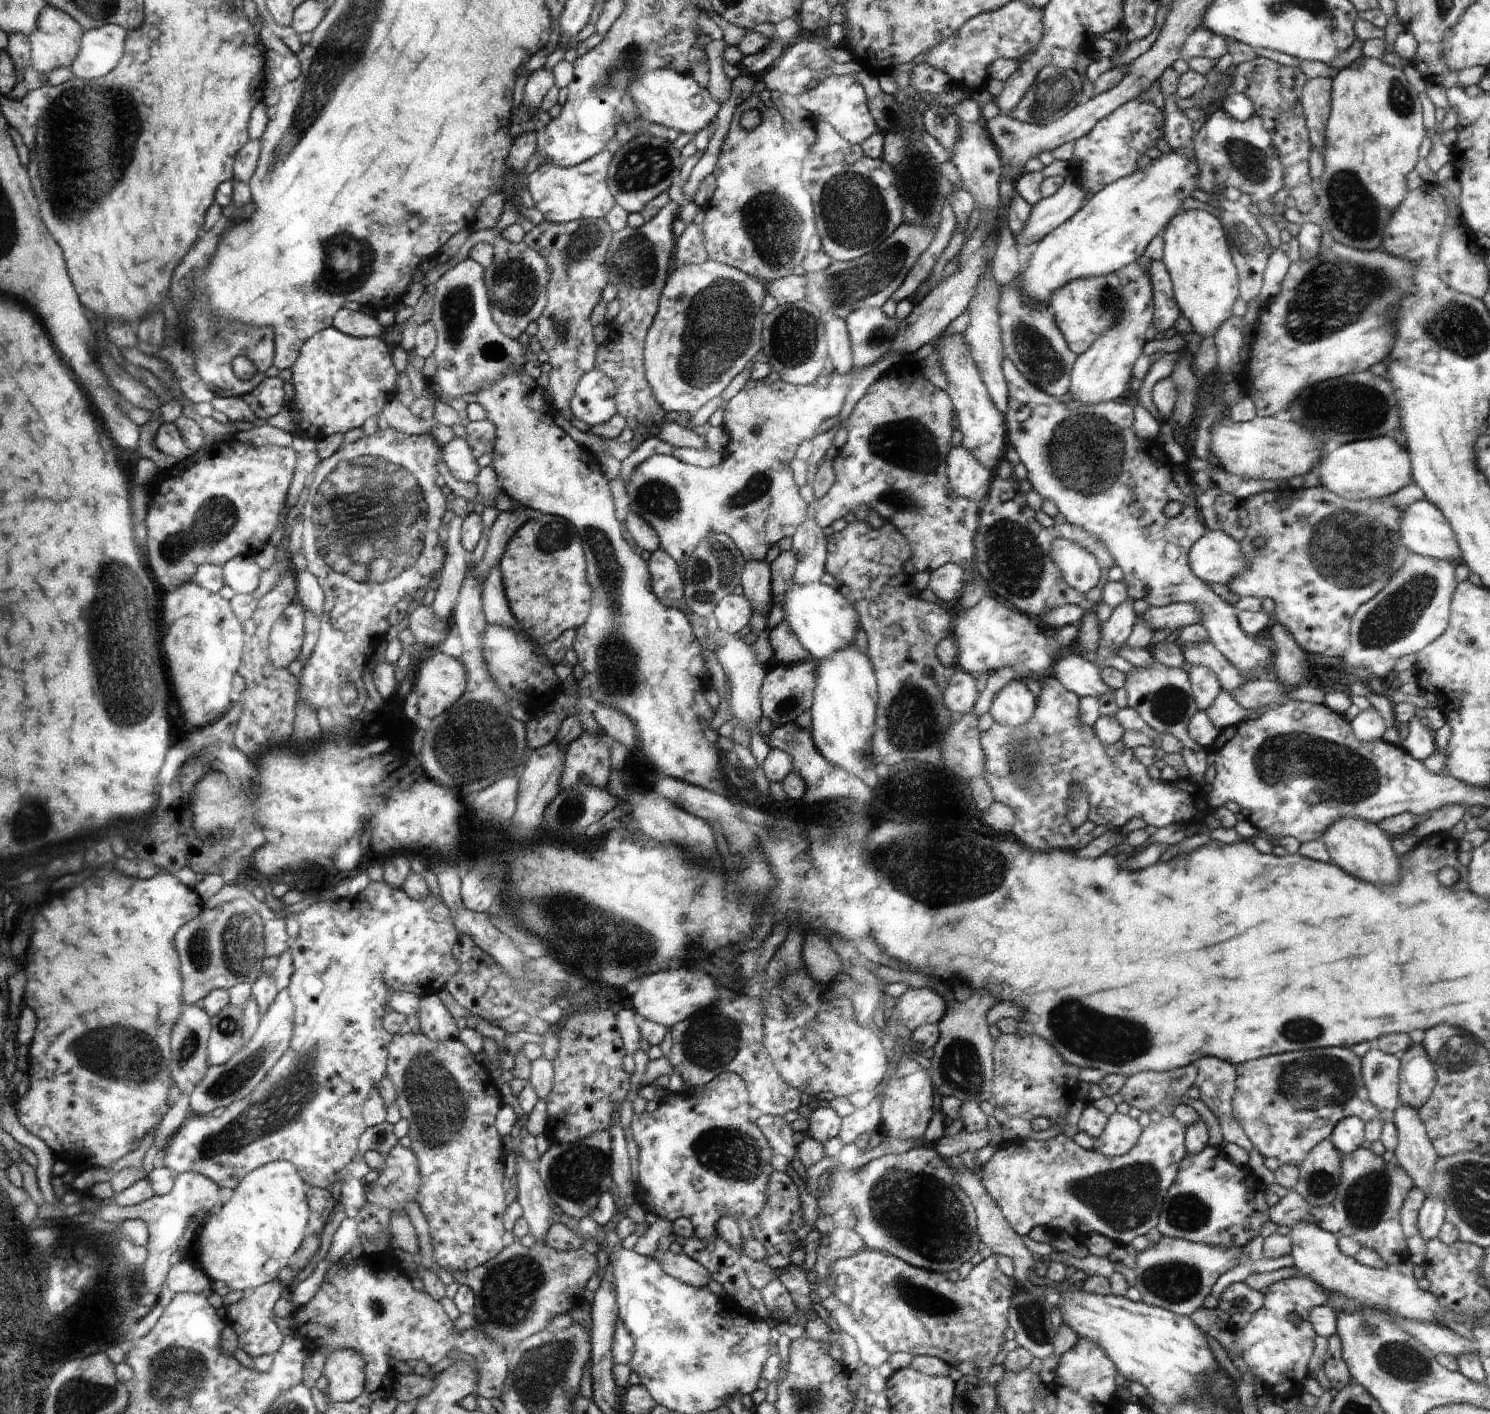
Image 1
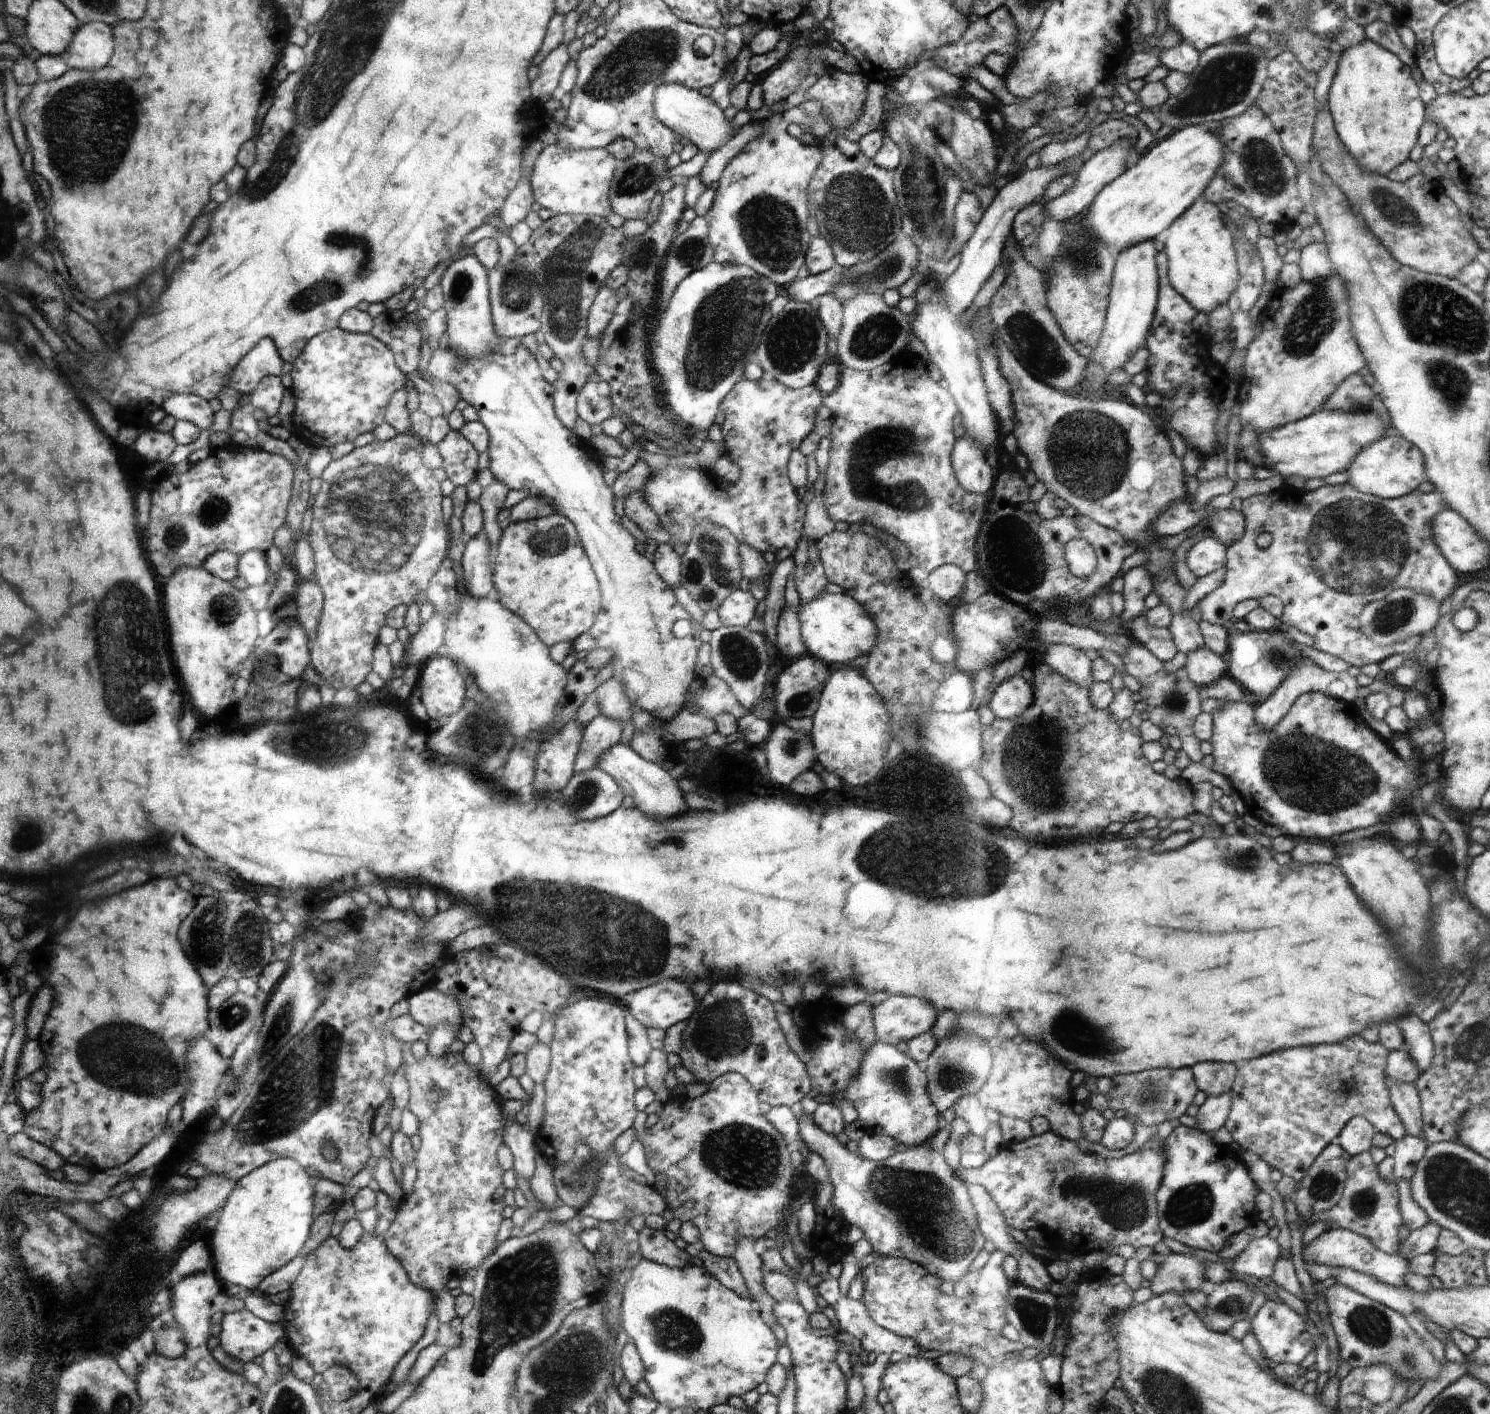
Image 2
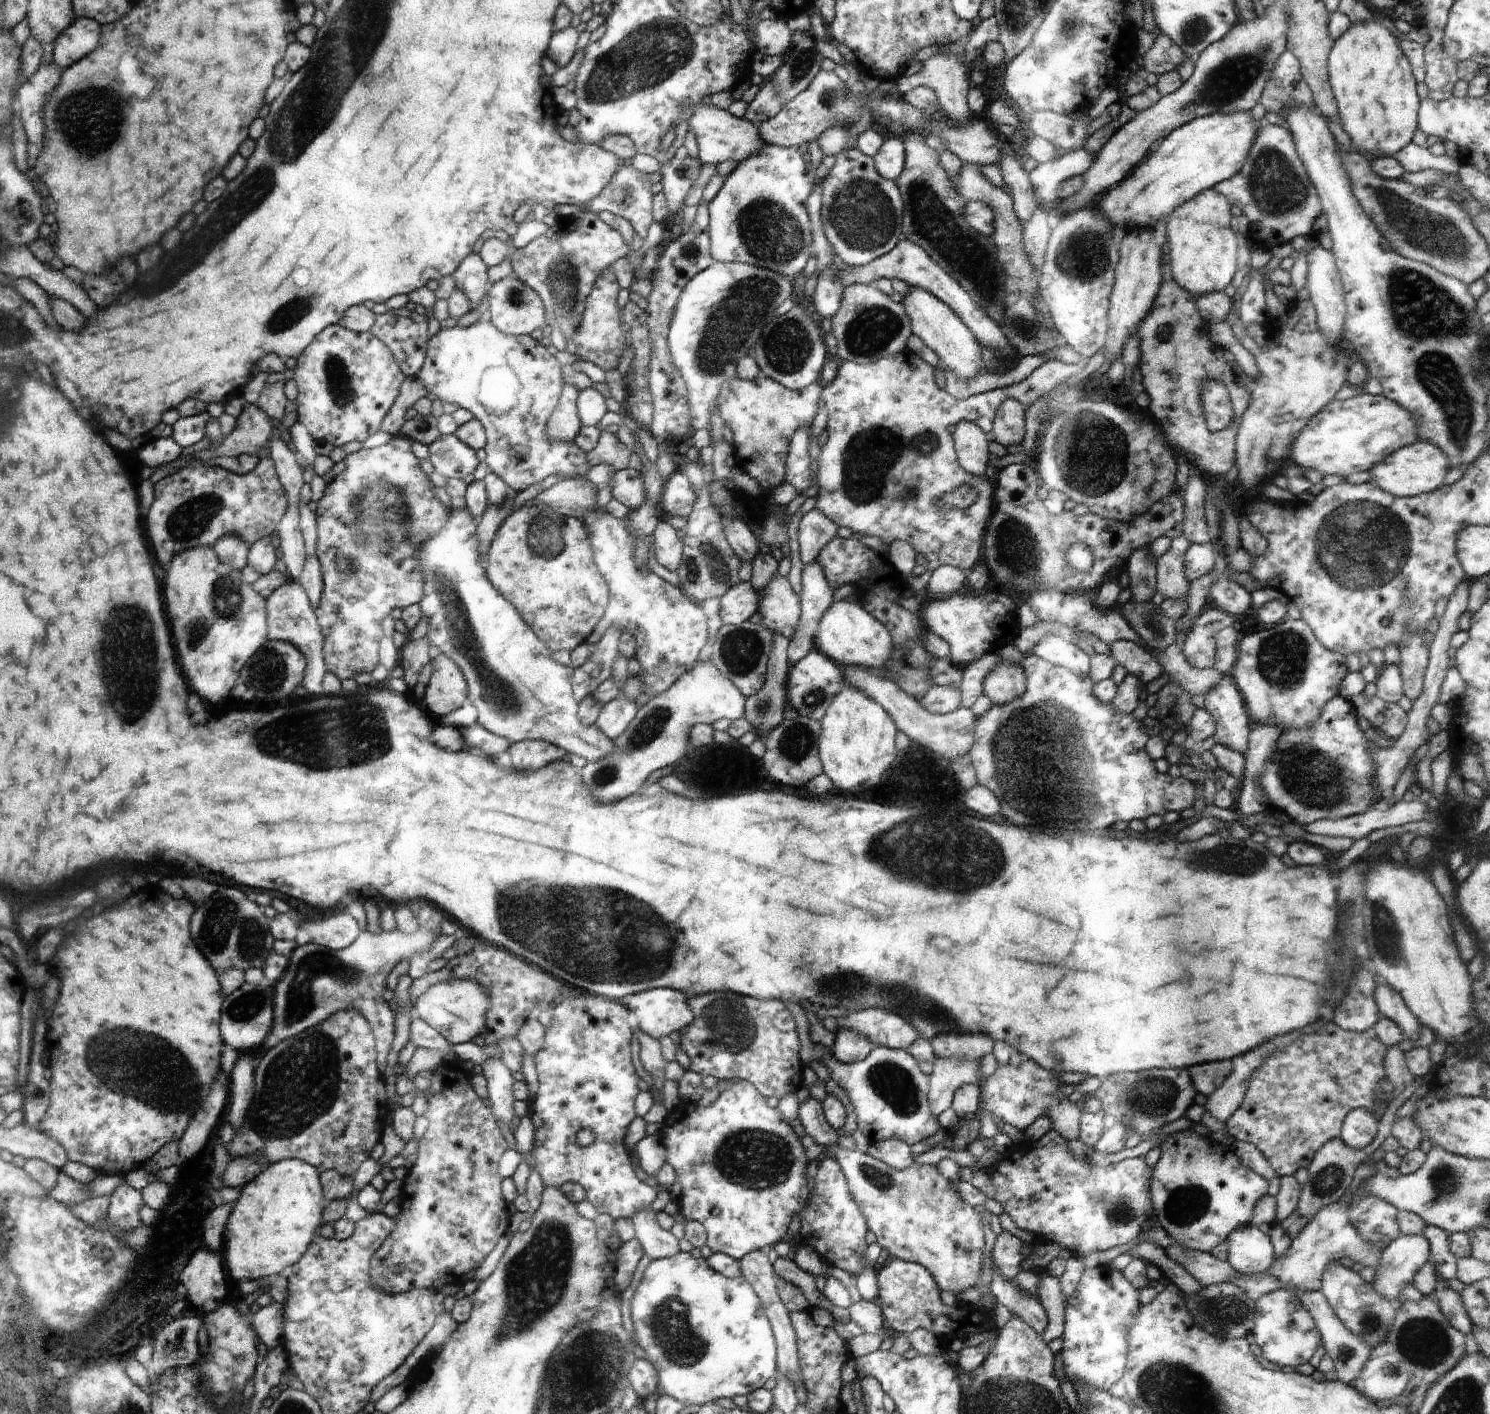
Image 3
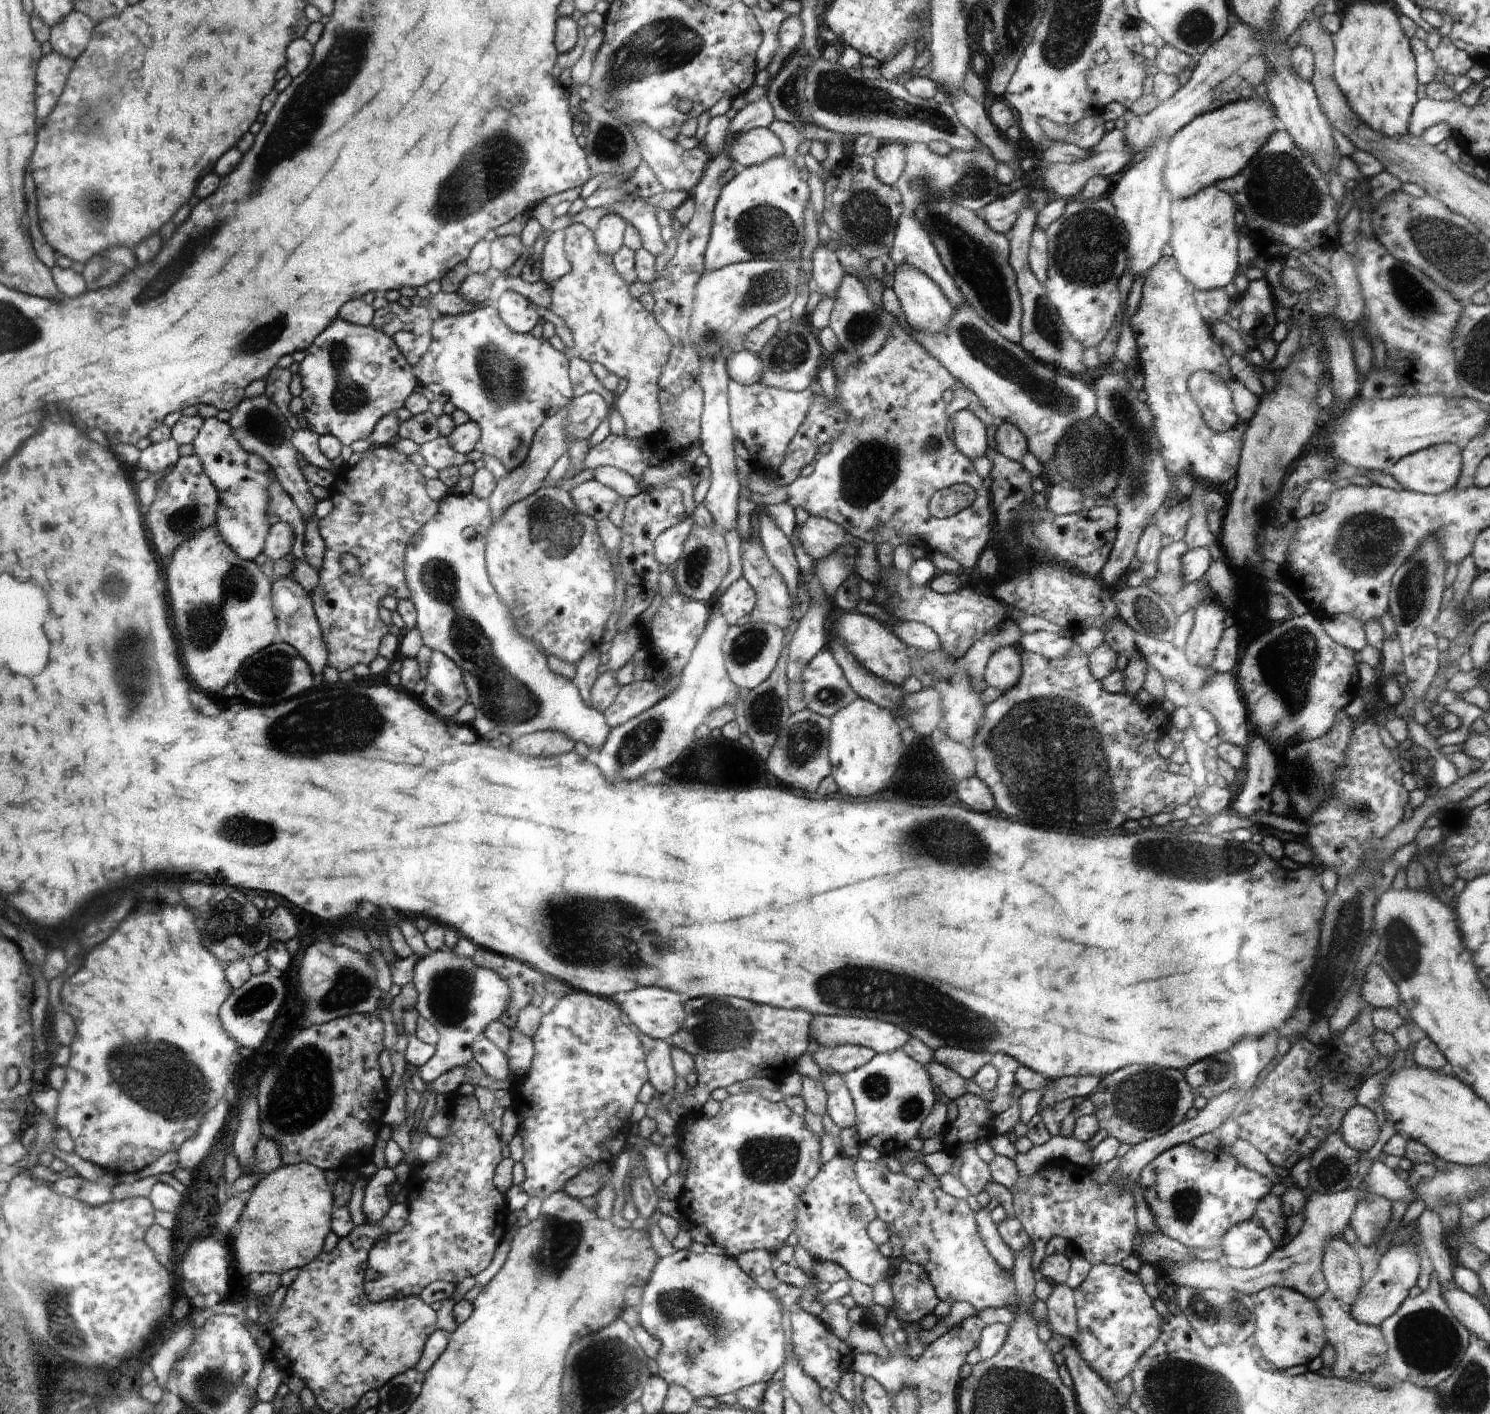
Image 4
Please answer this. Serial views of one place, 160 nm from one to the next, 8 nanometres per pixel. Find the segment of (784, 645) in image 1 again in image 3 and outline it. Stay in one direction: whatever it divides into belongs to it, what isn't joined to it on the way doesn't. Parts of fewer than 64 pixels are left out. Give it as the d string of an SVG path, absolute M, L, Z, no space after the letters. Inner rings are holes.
M778 574L758 594L757 612L762 615L764 626L775 633L792 639L798 624L801 608L799 595L794 593L789 576Z

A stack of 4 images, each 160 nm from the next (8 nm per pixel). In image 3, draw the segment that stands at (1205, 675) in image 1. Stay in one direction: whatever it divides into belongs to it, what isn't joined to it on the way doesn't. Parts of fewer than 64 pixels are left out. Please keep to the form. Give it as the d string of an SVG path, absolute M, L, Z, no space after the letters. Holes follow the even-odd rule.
M1205 609L1196 617L1186 636L1182 652L1186 660L1199 669L1212 669L1215 665L1217 646L1214 635L1234 617L1222 609Z

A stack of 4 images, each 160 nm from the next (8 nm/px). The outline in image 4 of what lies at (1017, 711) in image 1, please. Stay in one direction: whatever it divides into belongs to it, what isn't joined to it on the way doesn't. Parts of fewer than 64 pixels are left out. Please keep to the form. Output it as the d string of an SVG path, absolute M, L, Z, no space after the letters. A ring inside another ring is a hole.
M1014 645L1005 646L989 656L983 672L988 687L997 688L1003 693L1018 682L1021 673L1020 651Z

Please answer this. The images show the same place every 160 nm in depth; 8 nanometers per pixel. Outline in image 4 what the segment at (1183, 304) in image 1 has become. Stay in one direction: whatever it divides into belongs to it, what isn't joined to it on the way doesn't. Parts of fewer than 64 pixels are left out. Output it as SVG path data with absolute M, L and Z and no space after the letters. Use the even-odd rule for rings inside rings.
M1208 186L1194 196L1176 197L1172 202L1171 237L1173 257L1178 272L1192 283L1194 290L1224 289L1241 268L1236 258L1239 229L1236 226L1237 204L1216 186Z

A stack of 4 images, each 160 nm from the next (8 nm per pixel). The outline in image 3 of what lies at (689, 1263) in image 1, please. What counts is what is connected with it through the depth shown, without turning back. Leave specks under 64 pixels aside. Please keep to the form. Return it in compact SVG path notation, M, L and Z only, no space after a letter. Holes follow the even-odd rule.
M652 1207L639 1210L632 1216L635 1237L642 1245L643 1254L648 1254L653 1259L665 1259L678 1254L678 1240L676 1237L656 1222L657 1214L652 1212Z

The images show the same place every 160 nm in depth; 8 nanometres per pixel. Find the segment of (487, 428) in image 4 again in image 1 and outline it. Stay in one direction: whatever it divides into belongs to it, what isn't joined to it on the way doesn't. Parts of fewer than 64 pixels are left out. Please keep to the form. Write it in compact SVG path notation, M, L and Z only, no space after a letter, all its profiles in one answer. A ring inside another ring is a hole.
M524 366L504 371L493 383L488 383L476 393L478 403L486 410L487 419L495 428L495 441L490 466L496 471L497 485L508 494L516 505L558 515L568 519L578 531L583 550L588 550L588 582L596 590L596 602L591 602L592 618L576 630L573 650L586 676L579 681L583 688L592 688L592 698L616 710L626 713L633 720L638 734L638 744L648 758L647 765L667 777L680 779L709 791L725 795L722 784L716 782L716 750L704 738L698 714L694 712L694 694L700 688L700 677L706 677L702 658L702 646L694 638L692 626L676 607L667 607L655 594L648 558L628 542L628 530L624 530L624 518L616 510L616 490L612 490L612 478L604 474L597 457L560 422L556 422L557 410L548 400L549 390L538 385L536 378L525 371Z

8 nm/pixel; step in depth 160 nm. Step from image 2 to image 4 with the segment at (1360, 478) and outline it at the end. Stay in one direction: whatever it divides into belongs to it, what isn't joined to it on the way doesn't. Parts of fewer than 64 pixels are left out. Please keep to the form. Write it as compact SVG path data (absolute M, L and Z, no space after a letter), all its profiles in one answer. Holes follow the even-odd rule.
M1442 443L1402 457L1390 467L1390 470L1387 470L1387 474L1392 475L1392 478L1402 484L1406 491L1439 495L1454 488L1462 467L1461 446L1454 443Z

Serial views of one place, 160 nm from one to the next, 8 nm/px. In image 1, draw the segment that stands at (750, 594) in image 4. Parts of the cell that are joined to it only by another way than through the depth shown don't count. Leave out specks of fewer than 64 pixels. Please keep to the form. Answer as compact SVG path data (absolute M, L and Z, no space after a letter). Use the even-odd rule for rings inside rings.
M730 593L718 602L713 617L720 631L738 635L749 624L752 612L750 601L744 595Z

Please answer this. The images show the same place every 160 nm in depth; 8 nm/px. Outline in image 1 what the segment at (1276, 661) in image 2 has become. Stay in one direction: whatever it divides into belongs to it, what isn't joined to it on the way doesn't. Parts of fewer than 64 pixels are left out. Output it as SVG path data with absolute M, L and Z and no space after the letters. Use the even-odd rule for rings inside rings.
M1005 356L1002 361L1003 375L1005 376L1008 388L1009 388L1009 405L1008 410L1003 417L1005 418L1005 429L1007 430L1006 442L1014 447L1014 450L1018 453L1021 462L1027 468L1027 478L1030 480L1034 489L1040 493L1043 499L1054 500L1054 504L1058 507L1058 512L1066 518L1066 522L1079 526L1081 529L1086 529L1092 536L1098 537L1107 547L1109 553L1112 554L1113 560L1117 566L1122 569L1124 573L1123 582L1127 588L1128 597L1133 598L1135 601L1142 598L1146 598L1146 602L1151 607L1165 607L1169 603L1186 603L1189 605L1196 605L1197 609L1201 612L1203 618L1202 626L1208 631L1209 640L1212 644L1234 665L1234 668L1238 670L1243 677L1248 677L1253 671L1262 671L1258 677L1264 677L1269 673L1269 669L1272 667L1274 660L1273 648L1268 648L1256 644L1256 640L1253 636L1247 635L1242 628L1240 628L1238 619L1235 617L1236 608L1235 605L1229 605L1222 597L1219 597L1207 586L1205 582L1202 582L1190 568L1189 565L1189 552L1192 545L1204 536L1204 533L1208 530L1201 519L1199 514L1199 506L1197 505L1197 497L1193 495L1191 491L1188 491L1183 483L1174 479L1173 465L1169 461L1166 453L1162 454L1163 449L1156 439L1143 439L1137 437L1135 428L1133 427L1135 414L1133 407L1122 402L1101 402L1096 404L1080 403L1070 398L1055 397L1048 394L1046 391L1039 389L1037 386L1030 384L1023 374L1019 371L1019 368ZM1172 500L1180 502L1182 510L1179 514L1172 518L1168 518L1164 515L1164 506Z

